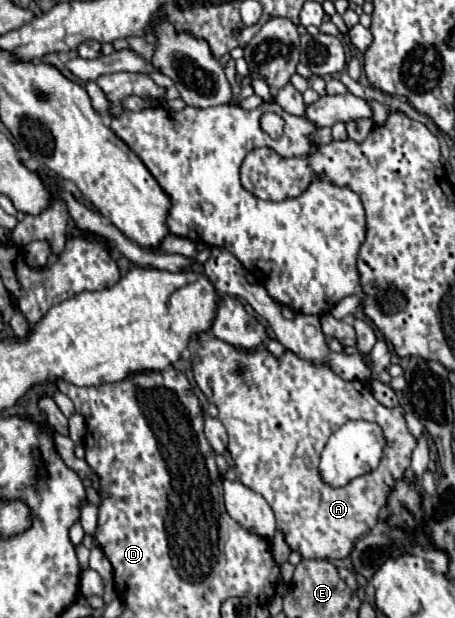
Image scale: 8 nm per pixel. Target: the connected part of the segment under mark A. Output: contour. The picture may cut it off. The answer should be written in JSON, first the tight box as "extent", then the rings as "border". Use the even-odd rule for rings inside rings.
{"extent":[189,334,415,558],"border":[[[201,334],[197,342],[191,342],[189,350],[193,354],[195,382],[207,396],[207,400],[219,408],[219,420],[227,428],[229,452],[235,462],[237,478],[269,502],[277,518],[277,530],[285,534],[289,548],[301,552],[303,558],[347,558],[355,540],[361,534],[367,534],[367,528],[371,530],[373,524],[379,520],[389,490],[399,478],[403,478],[405,470],[411,464],[415,438],[407,430],[403,408],[385,408],[373,398],[367,384],[355,386],[353,382],[345,382],[337,374],[333,374],[329,366],[313,366],[311,362],[297,358],[289,350],[281,358],[275,358],[265,348],[241,350],[215,338],[213,334]],[[351,418],[363,418],[379,424],[389,446],[375,472],[351,480],[345,488],[331,488],[319,478],[319,454],[329,436]]]}

